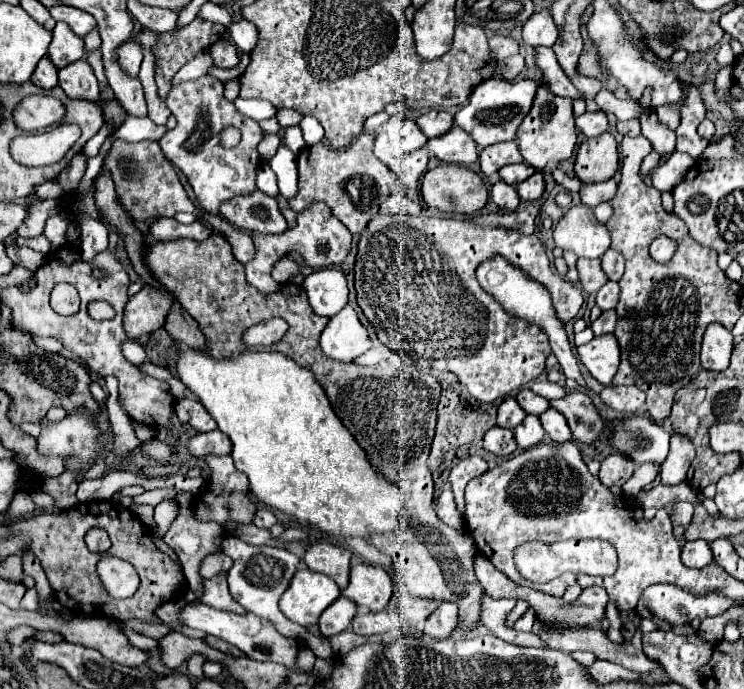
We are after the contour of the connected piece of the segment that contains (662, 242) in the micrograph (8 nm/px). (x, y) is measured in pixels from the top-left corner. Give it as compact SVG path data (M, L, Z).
M658 236L652 244L650 244L650 256L660 262L660 264L666 264L670 262L670 258L674 256L678 244L674 240L670 240L668 236Z

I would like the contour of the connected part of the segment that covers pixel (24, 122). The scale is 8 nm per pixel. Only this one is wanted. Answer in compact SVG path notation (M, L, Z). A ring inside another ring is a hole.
M26 96L12 112L14 124L20 130L32 132L32 130L42 130L52 124L62 122L66 114L64 104L54 98L54 96Z

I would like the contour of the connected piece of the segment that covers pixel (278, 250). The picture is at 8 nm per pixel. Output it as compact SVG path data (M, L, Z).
M316 202L310 210L304 210L298 214L298 226L294 230L286 230L286 234L276 234L276 236L266 236L266 234L252 234L254 244L258 248L256 258L248 262L245 267L247 281L255 286L260 292L269 295L279 290L280 285L276 283L270 272L272 266L288 254L300 254L304 264L310 268L328 268L334 264L342 264L350 252L352 244L352 234L350 230L330 214L328 206L322 206L322 202Z

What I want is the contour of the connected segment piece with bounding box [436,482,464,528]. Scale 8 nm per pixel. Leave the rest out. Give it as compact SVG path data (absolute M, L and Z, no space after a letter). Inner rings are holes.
M450 482L444 484L440 496L438 496L438 502L436 502L436 514L438 518L442 518L448 526L452 528L464 528L462 524L462 518L460 518L460 510L454 502L454 496L452 496L452 488L450 488Z

